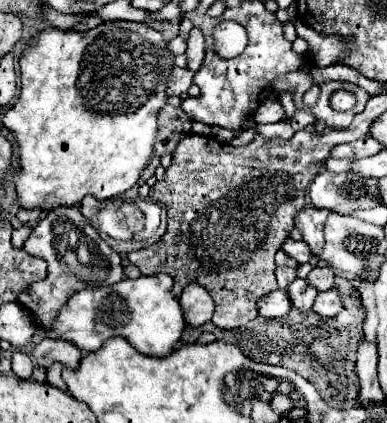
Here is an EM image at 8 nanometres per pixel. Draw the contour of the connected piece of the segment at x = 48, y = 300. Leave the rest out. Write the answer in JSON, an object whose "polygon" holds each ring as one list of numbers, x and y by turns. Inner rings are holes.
{"polygon":[[53,208,47,212,33,228,23,248,47,262,47,278,31,284,25,296,19,296,19,302,45,330,53,328,53,322,57,320,63,304,67,304,75,292,109,286,123,278,123,264,119,254,111,250,111,246,97,234,79,208]]}

